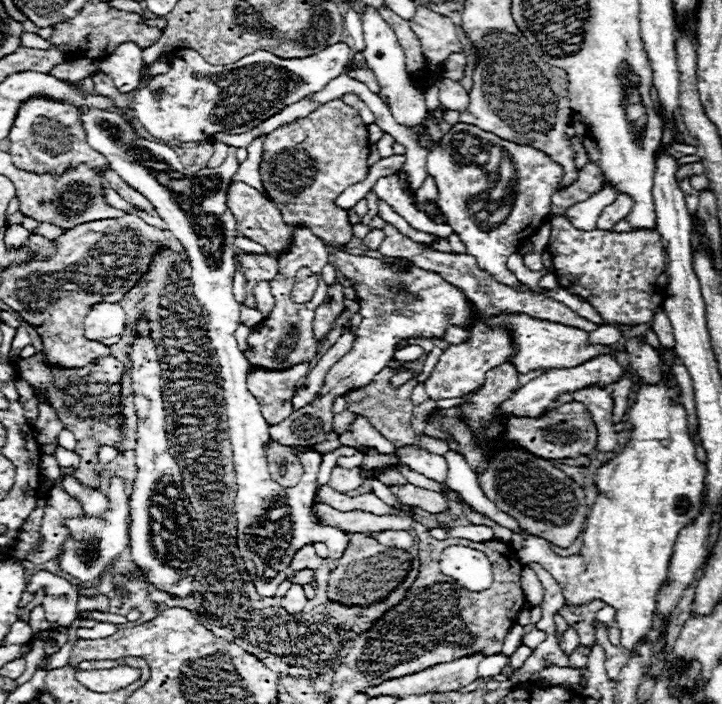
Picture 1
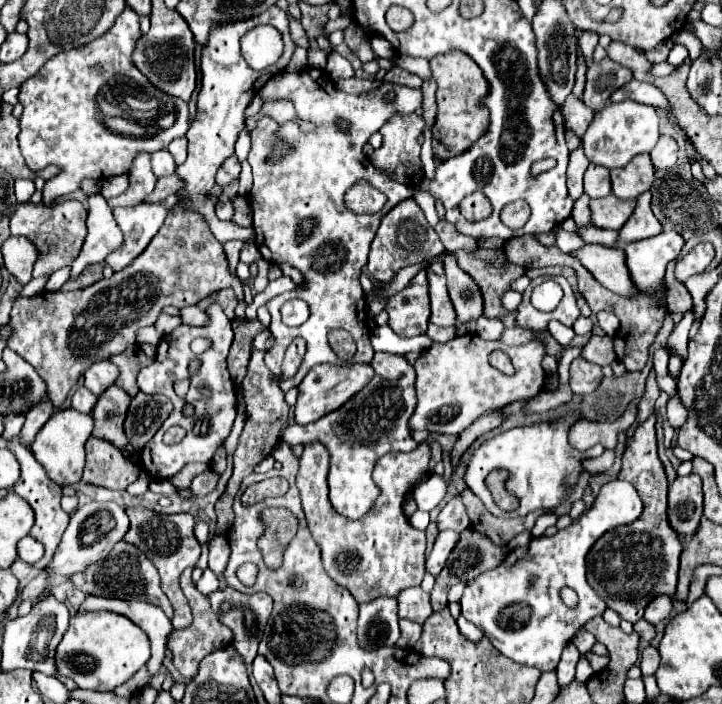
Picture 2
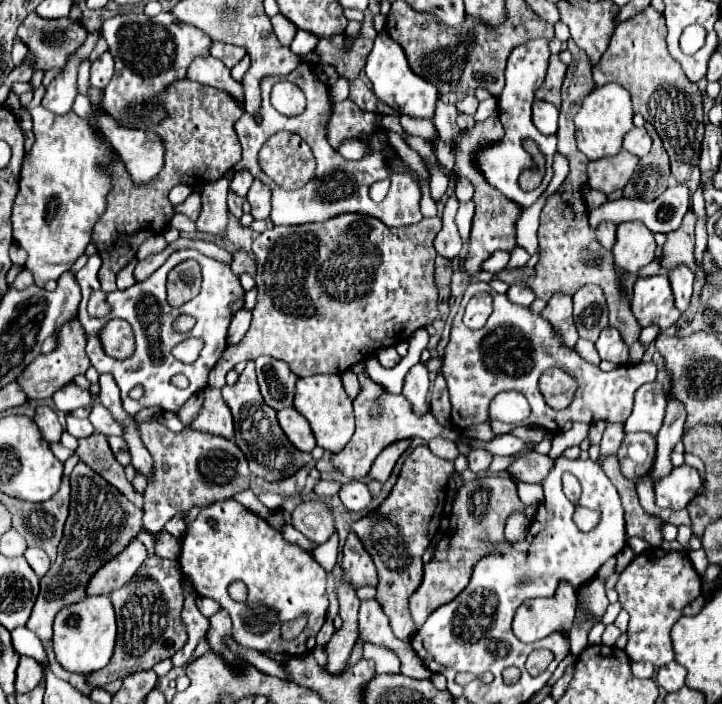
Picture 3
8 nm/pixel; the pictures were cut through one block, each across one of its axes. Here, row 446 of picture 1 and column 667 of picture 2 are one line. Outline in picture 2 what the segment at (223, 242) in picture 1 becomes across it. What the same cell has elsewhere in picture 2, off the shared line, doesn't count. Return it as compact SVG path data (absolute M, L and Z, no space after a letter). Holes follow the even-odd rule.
M662 232L652 238L626 244L626 266L630 280L638 292L664 296L662 278L666 264L676 260L684 246L684 238L678 232Z

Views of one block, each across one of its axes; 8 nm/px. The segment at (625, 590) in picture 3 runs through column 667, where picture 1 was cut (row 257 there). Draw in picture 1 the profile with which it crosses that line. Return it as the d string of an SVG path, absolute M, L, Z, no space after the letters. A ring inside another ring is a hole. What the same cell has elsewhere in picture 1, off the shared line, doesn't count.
M554 214L548 218L552 228L548 252L562 288L570 288L572 294L590 302L602 314L605 323L638 325L654 318L656 310L662 308L662 292L668 284L658 230L582 232L564 216Z

